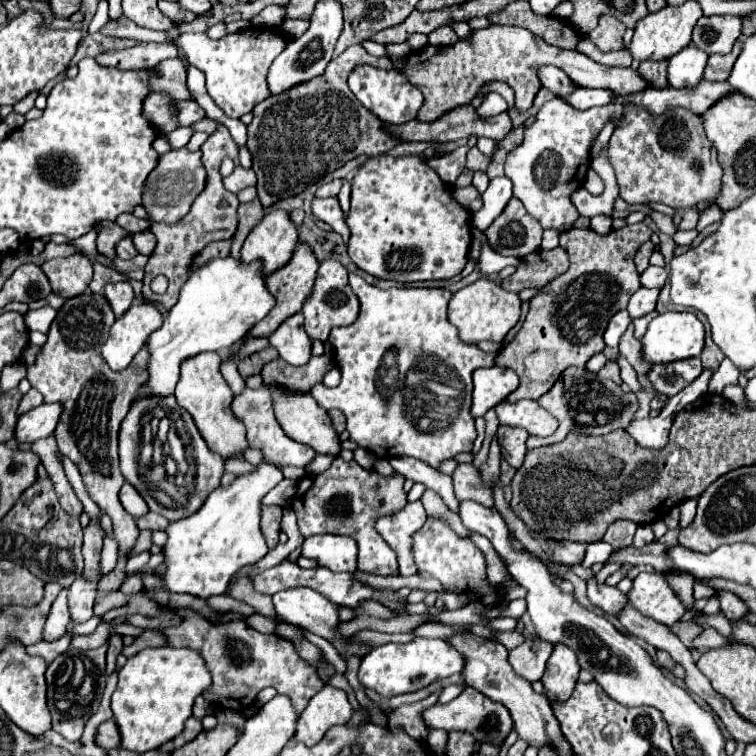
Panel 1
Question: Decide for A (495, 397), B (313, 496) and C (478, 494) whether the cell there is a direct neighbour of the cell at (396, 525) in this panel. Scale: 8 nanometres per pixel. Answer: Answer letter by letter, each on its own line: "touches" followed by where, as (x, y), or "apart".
A: apart
B: touches (383, 538)
C: apart

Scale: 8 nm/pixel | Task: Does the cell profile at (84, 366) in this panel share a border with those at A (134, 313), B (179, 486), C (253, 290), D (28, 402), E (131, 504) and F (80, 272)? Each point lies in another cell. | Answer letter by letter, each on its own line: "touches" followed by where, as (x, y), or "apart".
A: touches (105, 359)
B: touches (118, 443)
C: touches (144, 371)
D: touches (39, 392)
E: touches (123, 505)
F: touches (77, 296)

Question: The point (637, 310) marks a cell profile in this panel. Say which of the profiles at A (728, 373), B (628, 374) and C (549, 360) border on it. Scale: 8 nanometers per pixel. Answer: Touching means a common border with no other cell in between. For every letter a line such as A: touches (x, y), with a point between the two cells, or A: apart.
A: apart
B: apart
C: touches (631, 295)

